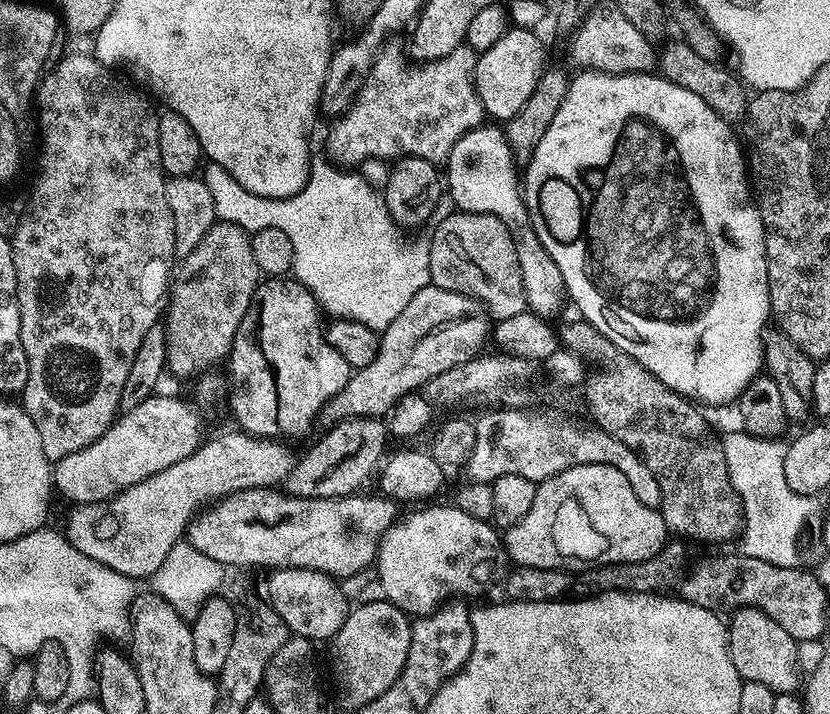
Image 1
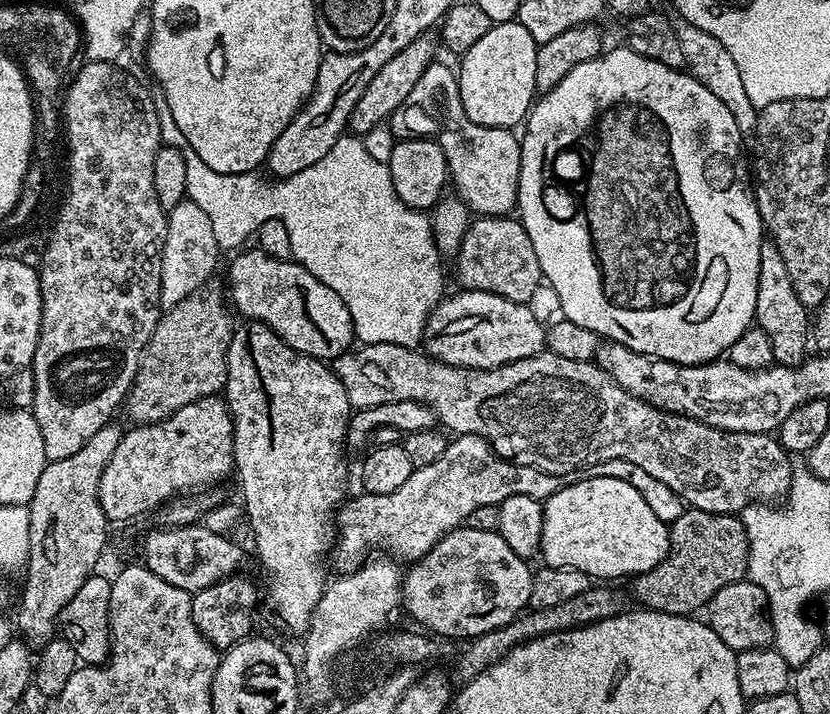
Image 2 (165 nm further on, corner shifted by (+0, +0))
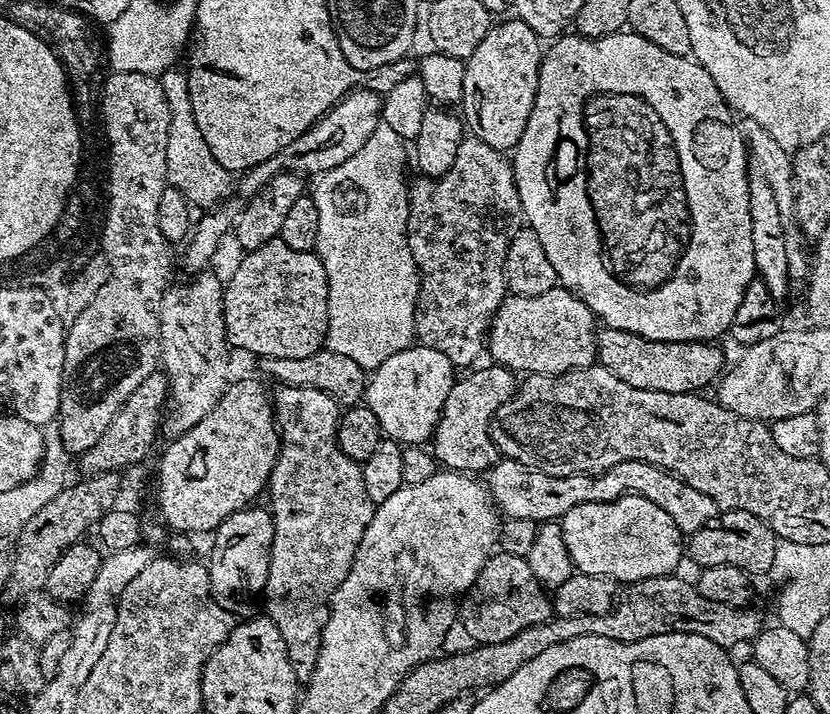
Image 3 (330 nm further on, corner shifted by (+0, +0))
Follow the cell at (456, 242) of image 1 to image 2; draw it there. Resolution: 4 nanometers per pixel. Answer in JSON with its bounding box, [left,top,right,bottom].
[454,216,542,304]

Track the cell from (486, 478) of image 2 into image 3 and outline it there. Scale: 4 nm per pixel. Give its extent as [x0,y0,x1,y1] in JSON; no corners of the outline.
[486,458,718,534]

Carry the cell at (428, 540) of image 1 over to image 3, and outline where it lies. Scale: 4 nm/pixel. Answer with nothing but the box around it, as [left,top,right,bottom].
[458,556,552,644]

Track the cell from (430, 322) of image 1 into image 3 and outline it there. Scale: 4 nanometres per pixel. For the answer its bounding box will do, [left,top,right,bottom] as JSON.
[486,286,596,376]

